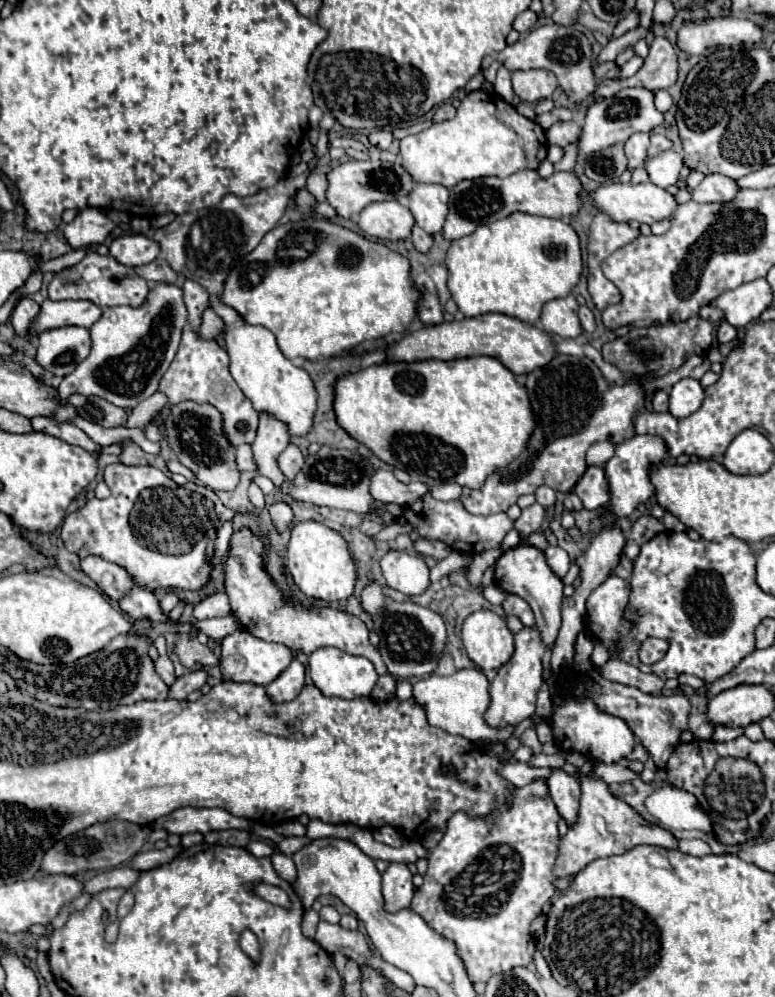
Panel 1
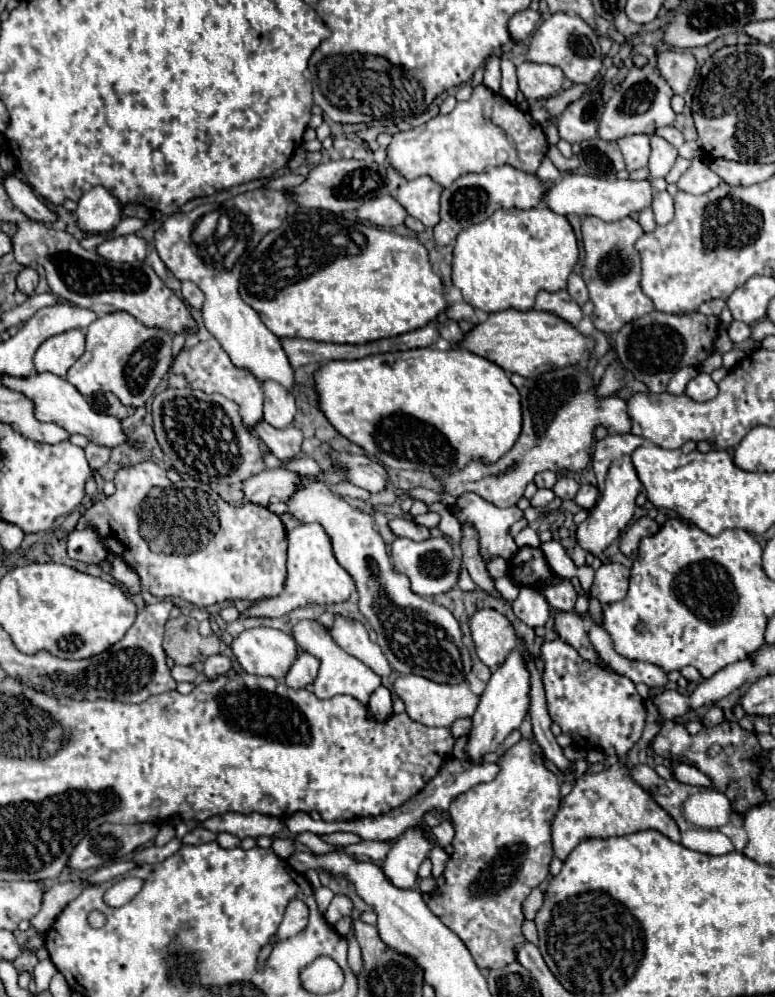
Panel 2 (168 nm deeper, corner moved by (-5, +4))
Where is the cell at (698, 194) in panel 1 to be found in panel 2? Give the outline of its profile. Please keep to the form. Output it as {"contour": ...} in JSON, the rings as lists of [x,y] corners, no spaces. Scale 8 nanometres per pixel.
{"contour":[[[701,156],[691,158],[691,166],[685,170],[685,174],[677,182],[679,190],[689,194],[705,194],[717,184],[721,184],[721,178],[703,162]]]}

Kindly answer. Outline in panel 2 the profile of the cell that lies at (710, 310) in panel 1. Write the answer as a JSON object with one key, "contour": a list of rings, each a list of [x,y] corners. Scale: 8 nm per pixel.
{"contour":[[[709,300],[703,306],[699,306],[699,312],[707,316],[719,316],[723,308],[725,308],[725,300]]]}

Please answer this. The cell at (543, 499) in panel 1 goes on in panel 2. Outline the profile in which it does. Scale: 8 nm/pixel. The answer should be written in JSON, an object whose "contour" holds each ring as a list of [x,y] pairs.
{"contour":[[[539,472],[537,476],[535,476],[535,484],[537,484],[537,488],[553,488],[553,484],[557,482],[557,474],[555,472]]]}

